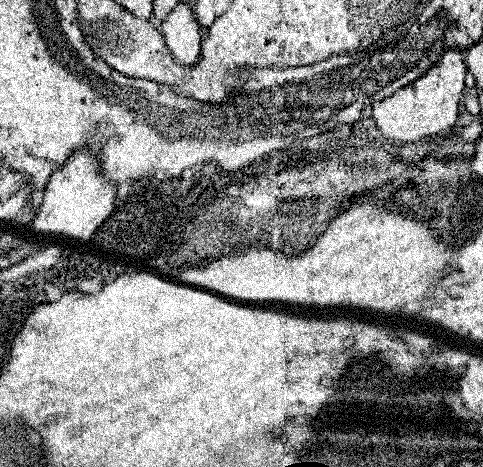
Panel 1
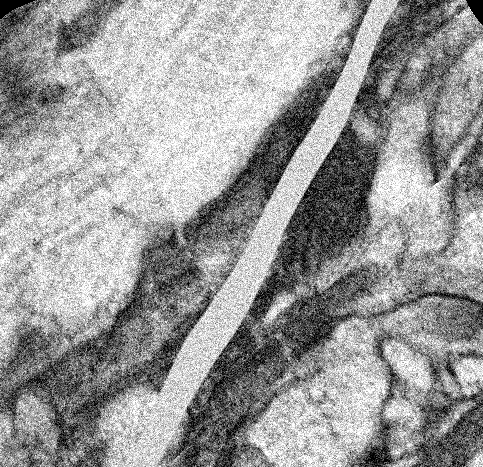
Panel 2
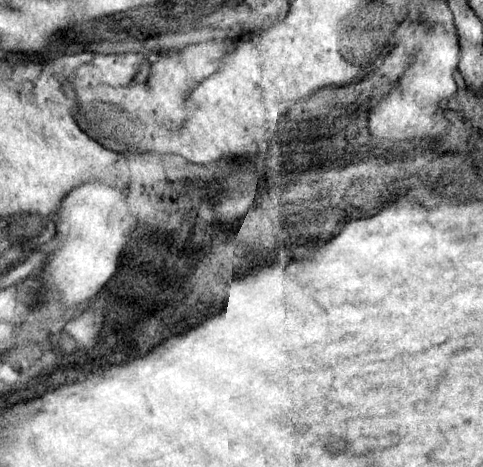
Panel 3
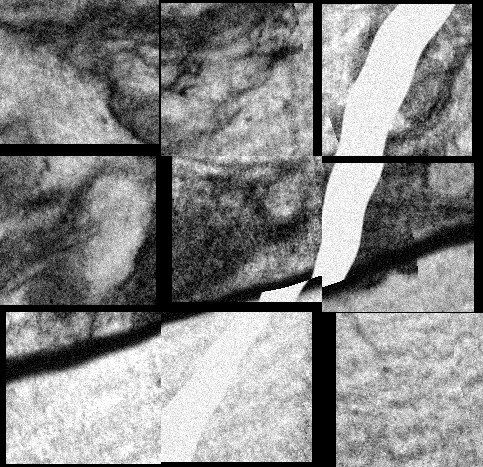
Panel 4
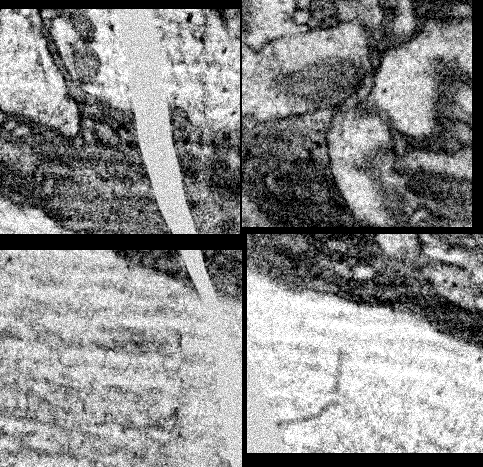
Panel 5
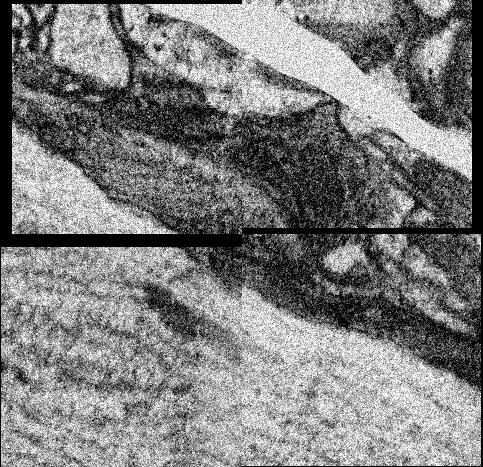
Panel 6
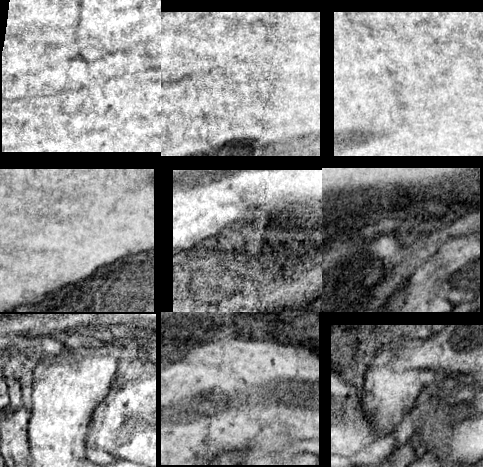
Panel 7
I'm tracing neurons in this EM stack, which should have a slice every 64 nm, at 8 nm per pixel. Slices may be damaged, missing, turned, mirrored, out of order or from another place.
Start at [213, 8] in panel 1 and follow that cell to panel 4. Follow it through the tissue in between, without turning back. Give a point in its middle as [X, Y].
[249, 72]

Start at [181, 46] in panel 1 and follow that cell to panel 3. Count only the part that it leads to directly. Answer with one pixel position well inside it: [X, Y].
[171, 84]

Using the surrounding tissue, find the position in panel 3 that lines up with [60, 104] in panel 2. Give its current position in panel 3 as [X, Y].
[333, 432]

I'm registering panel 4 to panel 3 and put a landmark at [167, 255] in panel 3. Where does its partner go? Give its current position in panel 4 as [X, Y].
[205, 253]

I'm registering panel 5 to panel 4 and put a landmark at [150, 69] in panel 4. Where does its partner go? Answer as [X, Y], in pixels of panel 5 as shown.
[347, 25]

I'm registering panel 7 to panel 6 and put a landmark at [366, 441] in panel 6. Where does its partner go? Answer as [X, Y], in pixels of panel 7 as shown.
[468, 72]

